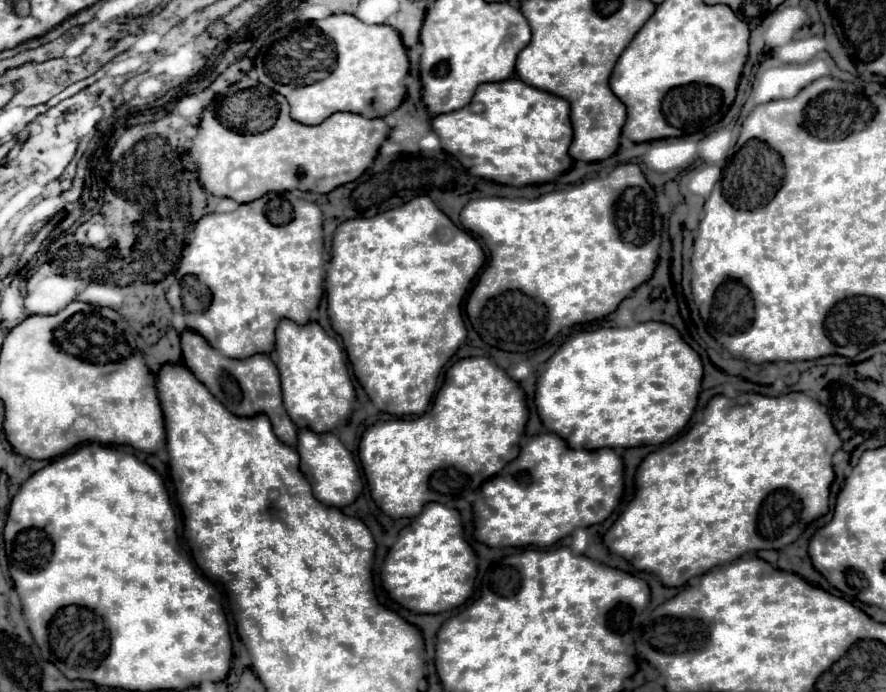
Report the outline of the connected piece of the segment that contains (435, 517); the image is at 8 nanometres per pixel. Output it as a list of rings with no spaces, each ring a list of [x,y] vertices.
[[[428,503],[424,511],[418,515],[416,523],[400,531],[398,541],[392,545],[382,565],[382,585],[396,603],[400,603],[402,607],[414,613],[442,613],[464,605],[474,595],[476,573],[478,573],[476,553],[466,539],[460,511],[444,507],[440,503]]]

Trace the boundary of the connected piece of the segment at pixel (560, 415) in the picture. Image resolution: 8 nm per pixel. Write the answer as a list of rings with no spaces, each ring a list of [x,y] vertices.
[[[648,321],[634,327],[600,327],[570,337],[556,355],[548,359],[546,369],[538,379],[536,407],[542,423],[574,449],[594,451],[602,447],[662,445],[688,425],[698,403],[702,377],[704,367],[700,355],[672,325]]]

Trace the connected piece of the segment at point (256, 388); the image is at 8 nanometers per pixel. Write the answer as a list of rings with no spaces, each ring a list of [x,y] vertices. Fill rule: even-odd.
[[[184,331],[182,339],[182,357],[184,365],[194,373],[194,377],[208,387],[208,391],[236,417],[254,417],[256,413],[268,415],[276,437],[290,447],[296,447],[298,429],[286,415],[282,405],[282,391],[280,391],[280,375],[274,359],[270,355],[252,355],[244,361],[224,357],[216,349],[212,349],[198,333]]]

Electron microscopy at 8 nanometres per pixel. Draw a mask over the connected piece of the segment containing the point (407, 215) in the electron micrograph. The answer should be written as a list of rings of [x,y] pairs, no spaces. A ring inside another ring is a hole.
[[[416,197],[408,205],[402,205],[398,209],[390,209],[388,213],[380,213],[372,217],[356,217],[348,219],[338,225],[334,239],[332,239],[332,261],[326,273],[326,295],[328,295],[328,315],[332,321],[332,329],[342,337],[342,343],[346,347],[348,359],[354,367],[354,375],[366,389],[370,401],[384,413],[392,415],[420,415],[430,405],[432,395],[436,391],[438,375],[442,371],[440,357],[450,361],[450,357],[456,353],[460,343],[464,341],[464,321],[462,321],[462,299],[468,291],[472,279],[480,271],[480,267],[486,263],[486,255],[480,247],[480,243],[464,229],[452,223],[450,217],[446,217],[428,197]]]

